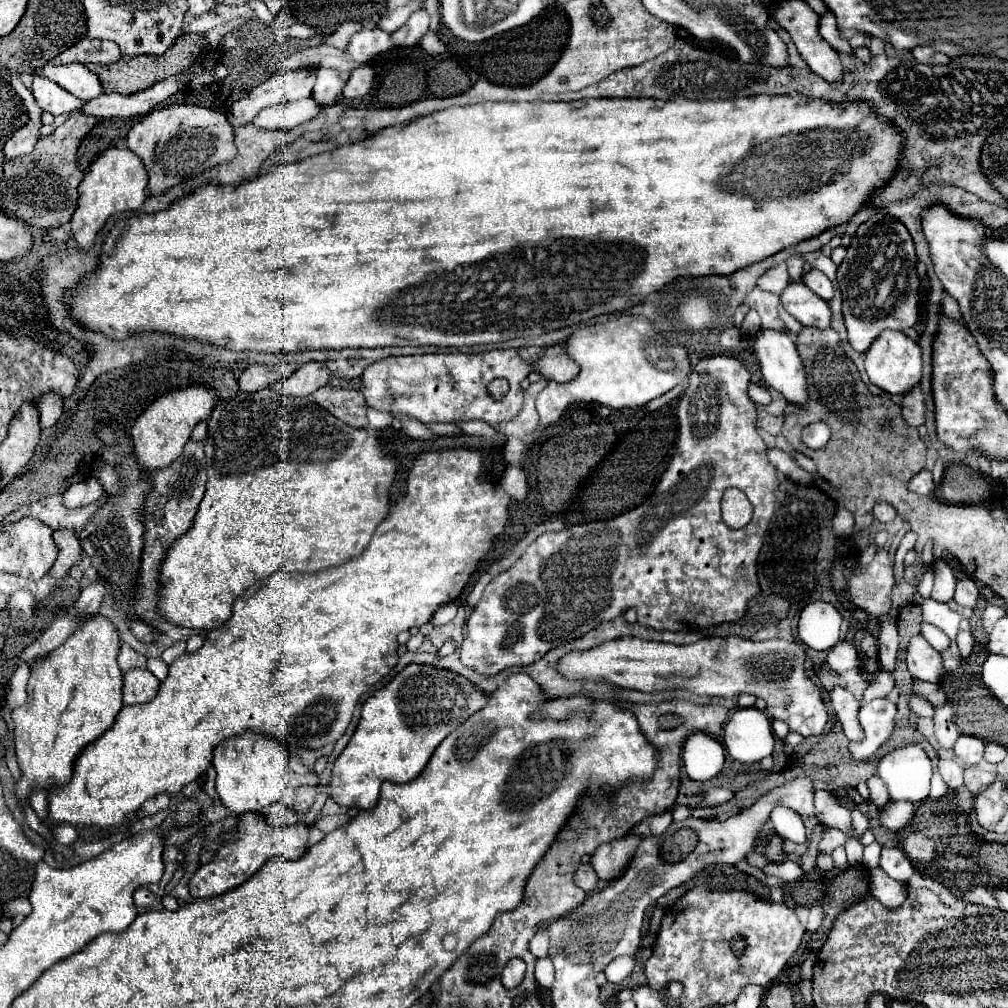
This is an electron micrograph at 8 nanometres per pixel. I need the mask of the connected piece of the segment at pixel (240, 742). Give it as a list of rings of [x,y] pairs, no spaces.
[[[239,734],[221,742],[215,748],[213,766],[217,770],[217,794],[231,812],[245,814],[257,812],[271,806],[273,802],[281,802],[287,786],[289,766],[287,766],[287,750],[275,738],[267,738],[265,734]]]

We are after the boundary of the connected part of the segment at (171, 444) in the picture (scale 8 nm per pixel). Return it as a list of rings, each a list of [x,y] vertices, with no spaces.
[[[185,386],[173,392],[165,392],[163,396],[157,396],[143,410],[143,414],[137,418],[131,430],[139,466],[149,472],[167,468],[167,464],[171,464],[181,454],[193,426],[205,420],[211,414],[215,404],[217,404],[217,394],[205,386]]]

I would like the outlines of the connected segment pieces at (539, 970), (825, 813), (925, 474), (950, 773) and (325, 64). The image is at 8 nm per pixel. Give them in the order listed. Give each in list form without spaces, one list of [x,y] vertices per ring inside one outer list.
[[[539,958],[535,964],[535,980],[541,988],[551,988],[553,980],[555,980],[555,970],[553,970],[553,962],[549,958]]]
[[[816,790],[814,794],[814,815],[818,821],[843,832],[851,830],[851,810],[838,808],[837,798],[826,790]]]
[[[923,468],[917,476],[911,478],[909,482],[909,490],[911,492],[917,492],[917,494],[929,494],[933,490],[935,482],[933,482],[933,476],[931,476],[931,470]]]
[[[939,760],[937,772],[941,774],[941,778],[949,790],[957,790],[963,786],[963,766],[961,764],[957,764],[953,760]]]
[[[315,46],[315,48],[307,48],[303,52],[295,52],[287,58],[281,60],[281,68],[283,70],[297,70],[297,68],[313,68],[313,66],[319,66],[319,68],[335,68],[339,70],[341,66],[341,60],[343,56],[339,56],[341,50],[333,48],[333,46]]]

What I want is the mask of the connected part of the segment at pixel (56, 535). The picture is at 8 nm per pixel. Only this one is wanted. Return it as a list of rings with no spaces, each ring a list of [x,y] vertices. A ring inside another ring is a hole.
[[[59,528],[53,532],[53,540],[59,548],[59,556],[53,564],[53,568],[49,570],[49,574],[53,578],[67,578],[69,570],[73,566],[81,564],[83,558],[83,550],[79,546],[79,540],[75,536],[75,530],[67,530],[67,528]]]

